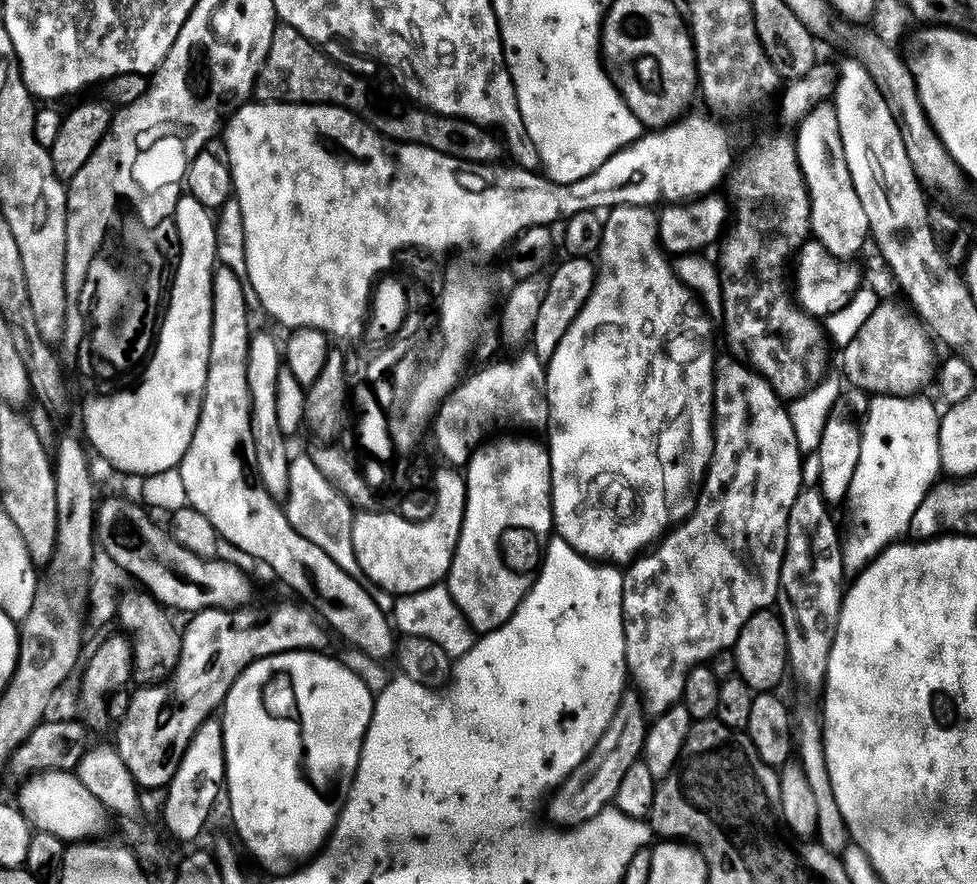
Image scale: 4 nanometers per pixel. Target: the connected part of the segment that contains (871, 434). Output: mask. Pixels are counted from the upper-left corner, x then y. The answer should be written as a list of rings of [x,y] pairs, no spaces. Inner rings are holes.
[[[876,398],[871,401],[866,415],[860,434],[862,458],[850,493],[850,504],[856,507],[856,520],[860,525],[849,536],[847,533],[842,544],[844,571],[848,574],[862,573],[886,549],[911,533],[914,514],[918,514],[922,502],[942,476],[940,462],[928,462],[932,458],[926,450],[926,444],[940,442],[942,416],[939,411],[930,412],[928,416],[922,414],[920,422],[906,422],[904,414],[900,414],[900,418],[888,414],[886,403]],[[916,426],[922,426],[922,432]]]

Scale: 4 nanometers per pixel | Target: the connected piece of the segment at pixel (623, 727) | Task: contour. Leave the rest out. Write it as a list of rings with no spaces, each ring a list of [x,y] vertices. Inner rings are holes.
[[[625,691],[624,700],[618,706],[612,725],[606,730],[591,756],[585,760],[584,767],[568,777],[558,794],[551,797],[553,800],[548,808],[548,816],[556,823],[553,825],[557,829],[576,830],[603,817],[604,809],[616,799],[618,786],[622,786],[622,778],[626,778],[626,770],[630,770],[630,766],[637,764],[643,757],[649,729],[643,699],[635,691]]]

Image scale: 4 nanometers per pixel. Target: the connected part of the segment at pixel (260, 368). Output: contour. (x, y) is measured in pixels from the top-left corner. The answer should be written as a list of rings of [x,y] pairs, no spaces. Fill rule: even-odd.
[[[260,332],[251,337],[248,345],[248,390],[252,399],[252,439],[251,451],[256,451],[254,472],[265,492],[273,500],[280,502],[287,497],[290,474],[285,436],[280,433],[278,422],[279,376],[282,371],[282,348],[268,332]]]

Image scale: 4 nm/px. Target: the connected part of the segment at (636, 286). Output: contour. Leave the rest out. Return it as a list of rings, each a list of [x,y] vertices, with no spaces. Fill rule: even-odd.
[[[639,204],[617,206],[607,213],[604,220],[604,237],[598,253],[598,275],[594,290],[586,306],[582,306],[578,318],[574,318],[573,325],[566,330],[558,350],[554,350],[554,358],[546,364],[544,391],[548,401],[550,425],[546,432],[546,447],[552,456],[552,523],[555,535],[589,560],[611,562],[616,566],[631,565],[641,553],[651,549],[673,527],[672,522],[676,516],[684,512],[684,503],[687,502],[692,487],[694,492],[697,485],[707,476],[716,445],[714,421],[718,355],[716,356],[716,348],[712,345],[713,321],[706,315],[692,289],[685,287],[676,276],[675,267],[660,246],[660,229],[657,224],[657,213],[651,207]]]

